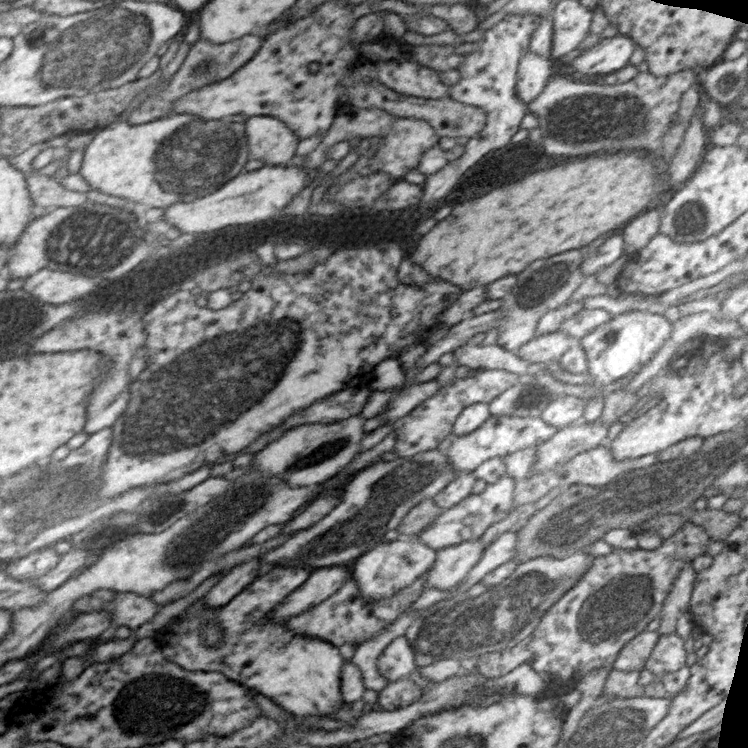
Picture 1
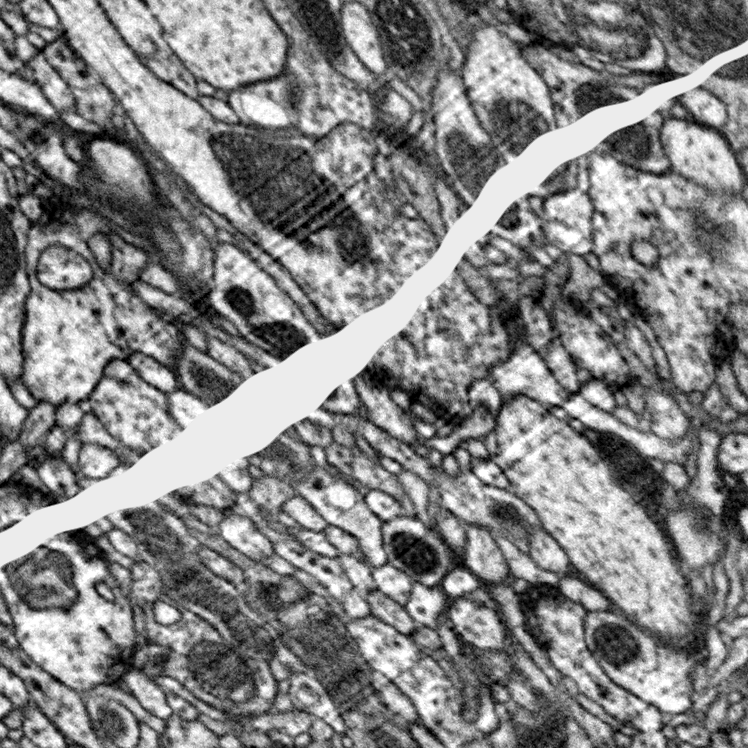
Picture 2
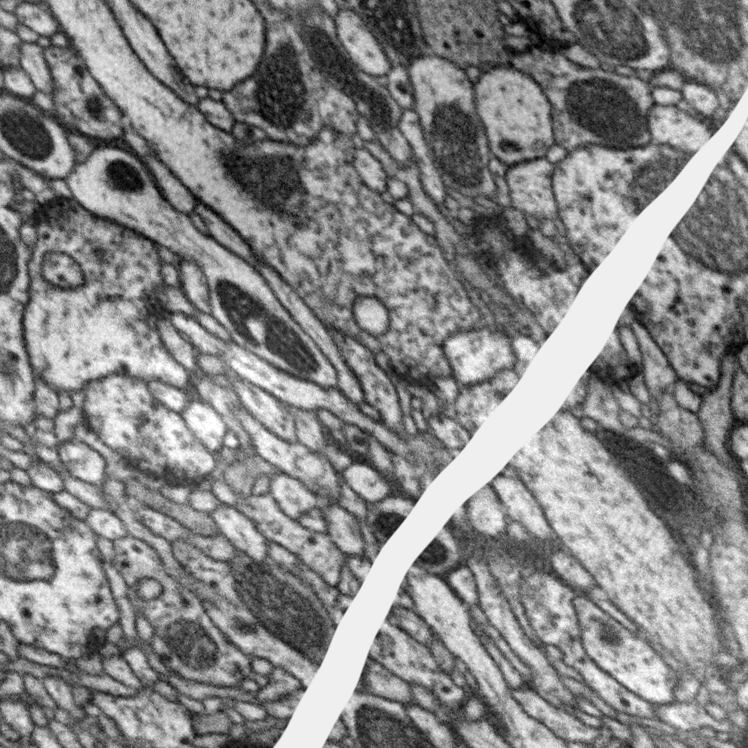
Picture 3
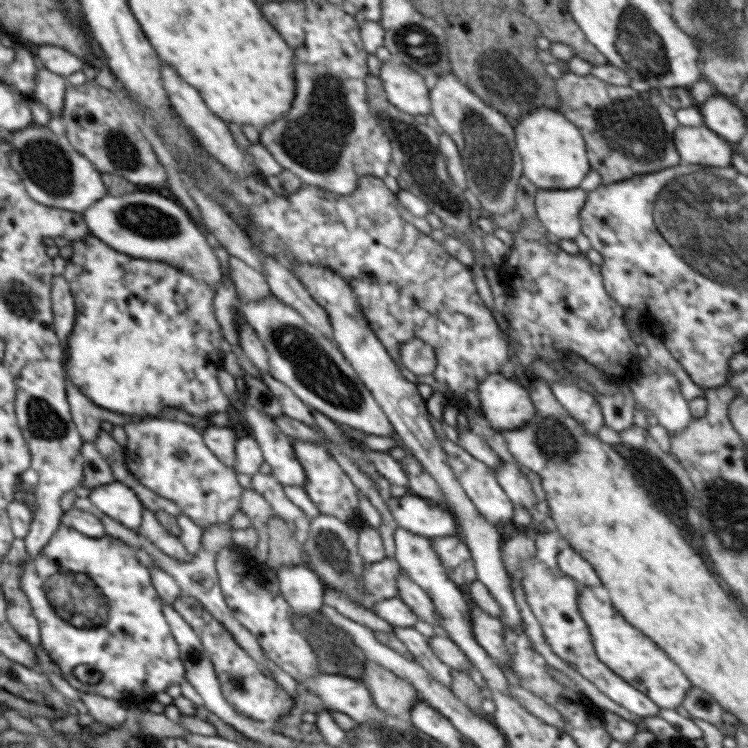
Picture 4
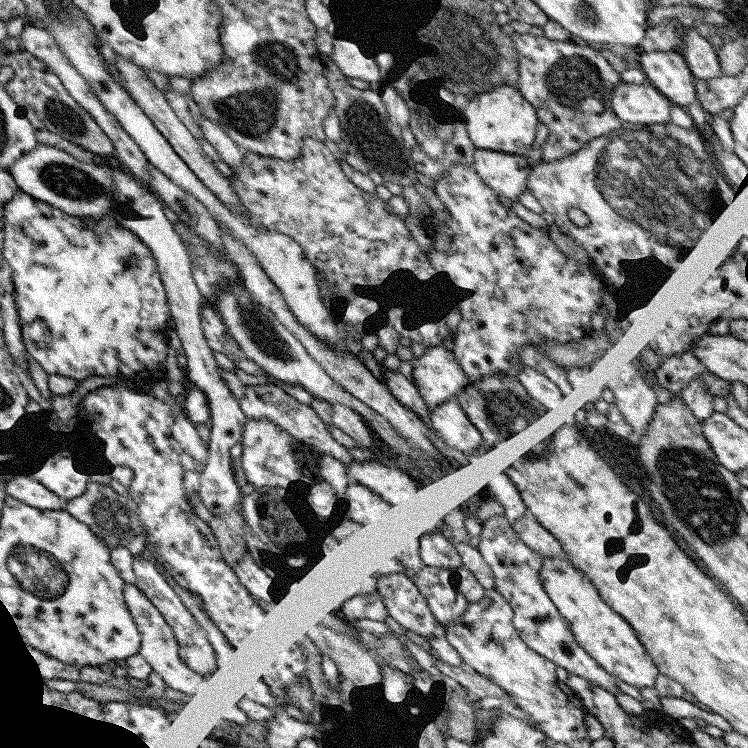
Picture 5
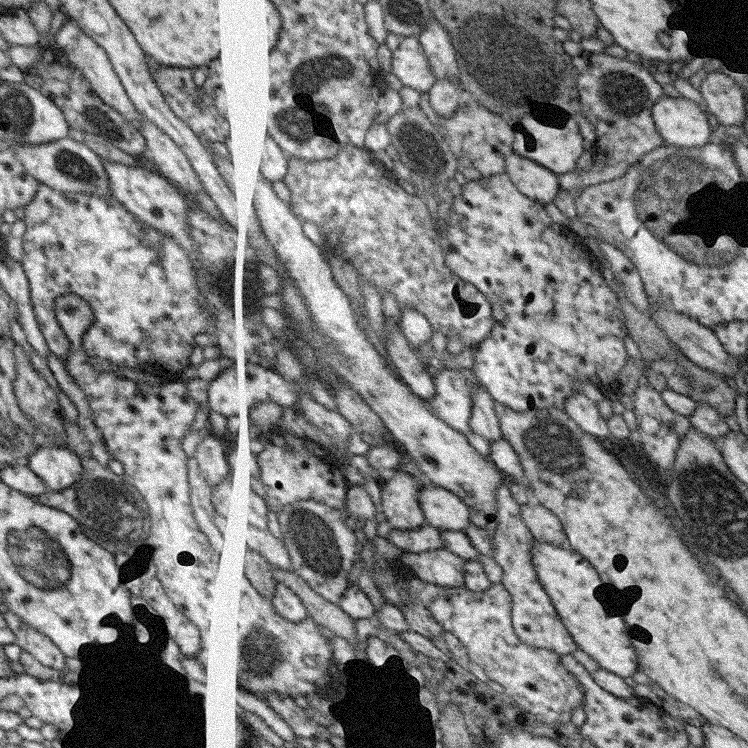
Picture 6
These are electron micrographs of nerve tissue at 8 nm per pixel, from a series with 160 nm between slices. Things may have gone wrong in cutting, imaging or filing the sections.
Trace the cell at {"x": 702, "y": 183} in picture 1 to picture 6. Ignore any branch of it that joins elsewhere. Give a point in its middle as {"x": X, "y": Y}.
{"x": 580, "y": 598}

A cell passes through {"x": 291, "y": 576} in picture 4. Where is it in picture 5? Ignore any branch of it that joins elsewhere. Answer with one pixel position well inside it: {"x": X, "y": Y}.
{"x": 255, "y": 579}

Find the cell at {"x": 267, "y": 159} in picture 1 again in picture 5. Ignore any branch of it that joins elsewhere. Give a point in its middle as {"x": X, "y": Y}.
{"x": 508, "y": 175}

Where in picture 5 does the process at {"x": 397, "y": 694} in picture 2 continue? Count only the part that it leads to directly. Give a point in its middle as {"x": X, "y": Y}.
{"x": 361, "y": 678}

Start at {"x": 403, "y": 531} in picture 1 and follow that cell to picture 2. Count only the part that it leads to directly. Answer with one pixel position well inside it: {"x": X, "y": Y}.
{"x": 269, "y": 493}

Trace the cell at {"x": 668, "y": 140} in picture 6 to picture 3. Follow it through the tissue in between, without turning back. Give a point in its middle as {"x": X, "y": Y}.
{"x": 668, "y": 126}

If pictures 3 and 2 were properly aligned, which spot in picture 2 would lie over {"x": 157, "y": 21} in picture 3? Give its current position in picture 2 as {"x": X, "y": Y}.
{"x": 160, "y": 17}

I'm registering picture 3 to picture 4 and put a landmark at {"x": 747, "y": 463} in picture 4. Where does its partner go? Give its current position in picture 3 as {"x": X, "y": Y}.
{"x": 737, "y": 461}

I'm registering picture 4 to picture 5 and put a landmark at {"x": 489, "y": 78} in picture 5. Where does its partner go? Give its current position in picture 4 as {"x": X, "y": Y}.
{"x": 544, "y": 114}

